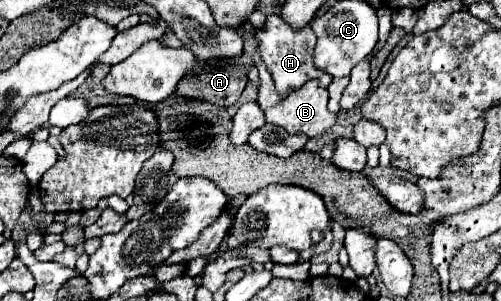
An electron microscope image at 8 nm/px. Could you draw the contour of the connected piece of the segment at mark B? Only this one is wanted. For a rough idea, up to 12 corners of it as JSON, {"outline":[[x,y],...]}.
{"outline":[[254,35],[244,53],[260,73],[256,103],[288,133],[320,137],[336,121],[318,81],[282,97]]}

